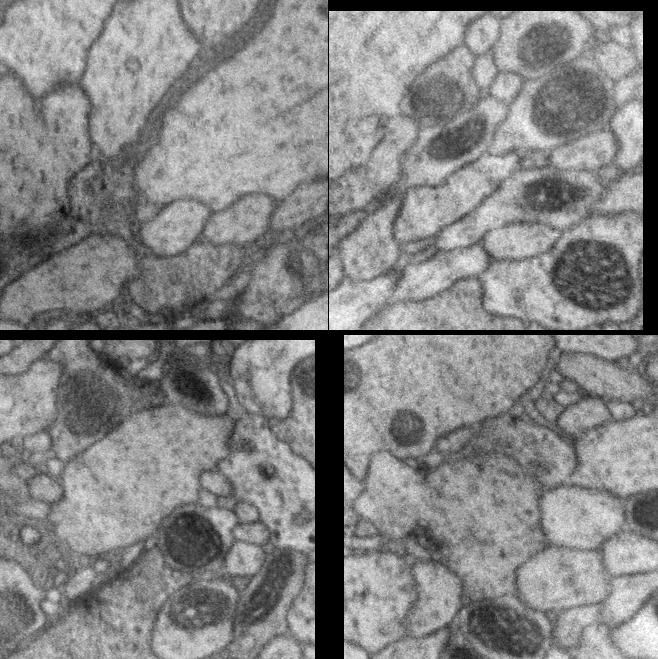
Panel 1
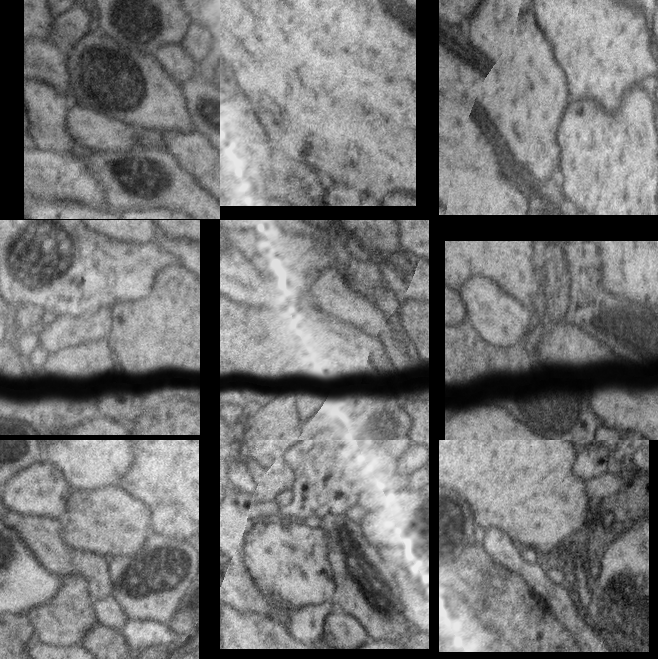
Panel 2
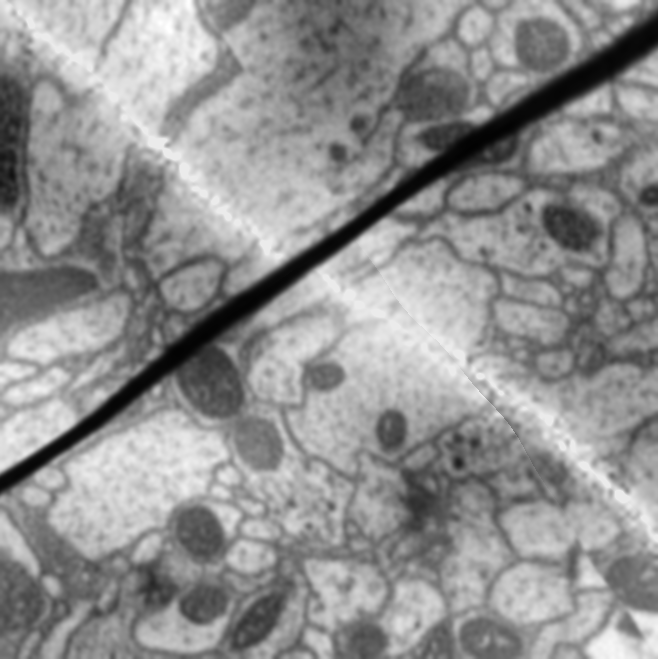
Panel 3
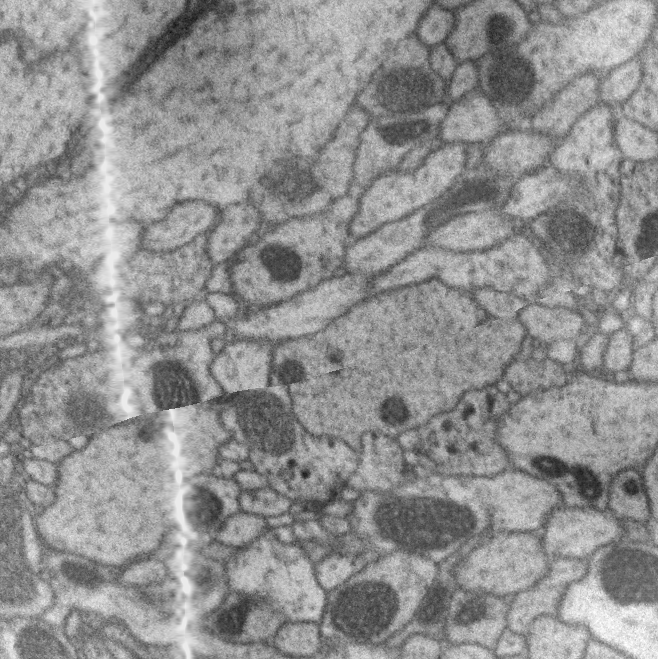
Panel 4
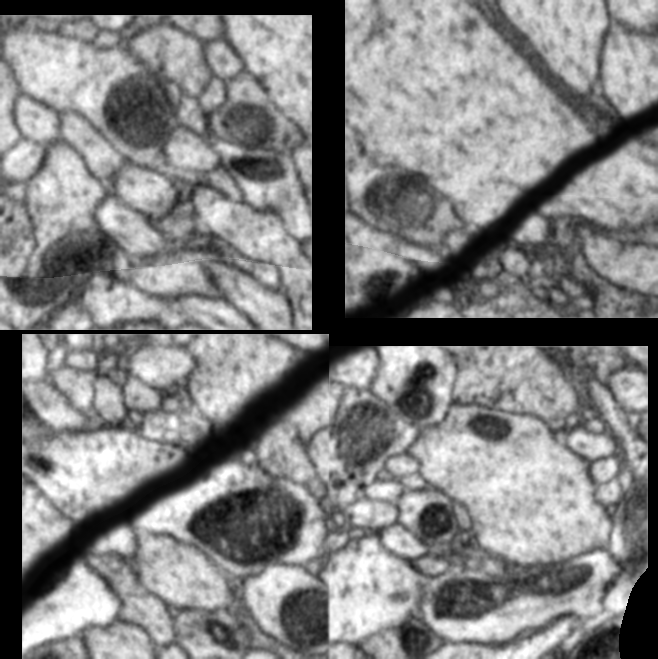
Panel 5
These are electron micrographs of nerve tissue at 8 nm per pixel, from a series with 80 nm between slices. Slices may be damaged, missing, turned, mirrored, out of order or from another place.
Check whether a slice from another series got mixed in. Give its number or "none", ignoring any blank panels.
none

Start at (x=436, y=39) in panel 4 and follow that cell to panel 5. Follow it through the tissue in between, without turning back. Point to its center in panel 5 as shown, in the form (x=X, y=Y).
(x=224, y=63)

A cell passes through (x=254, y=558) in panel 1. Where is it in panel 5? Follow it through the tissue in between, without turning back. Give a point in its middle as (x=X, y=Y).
(x=395, y=539)

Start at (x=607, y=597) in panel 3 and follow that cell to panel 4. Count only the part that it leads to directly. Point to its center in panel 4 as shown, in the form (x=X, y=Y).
(x=543, y=599)

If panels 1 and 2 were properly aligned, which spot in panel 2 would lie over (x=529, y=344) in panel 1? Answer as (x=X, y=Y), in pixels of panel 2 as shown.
(x=129, y=339)

